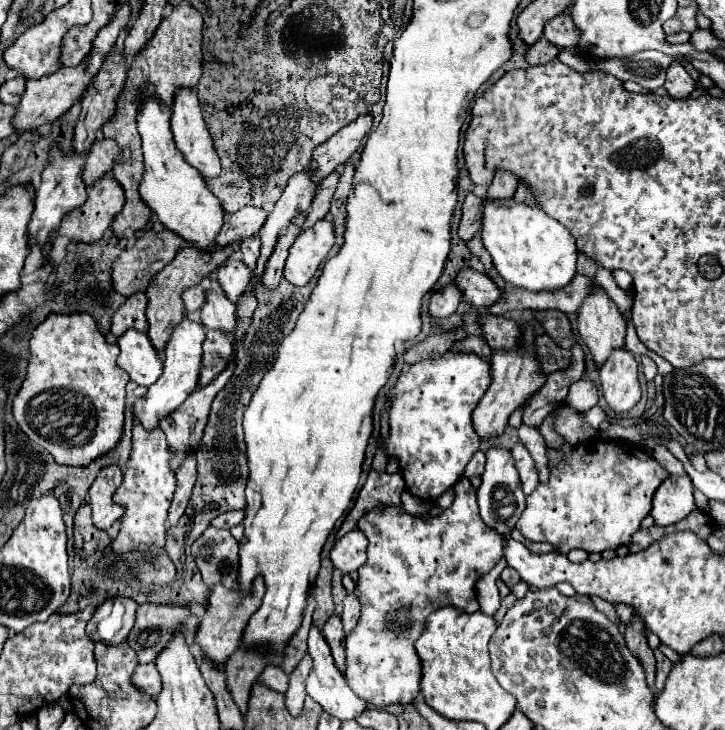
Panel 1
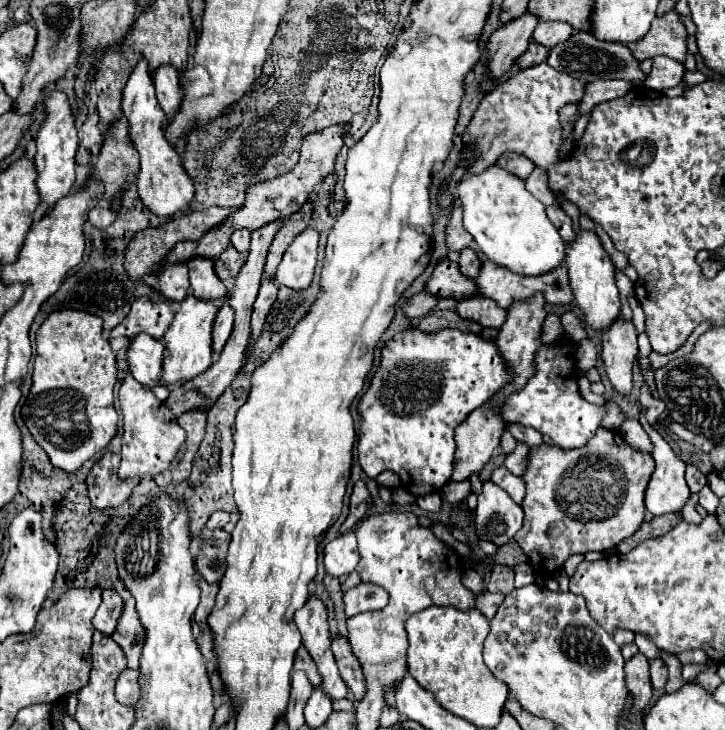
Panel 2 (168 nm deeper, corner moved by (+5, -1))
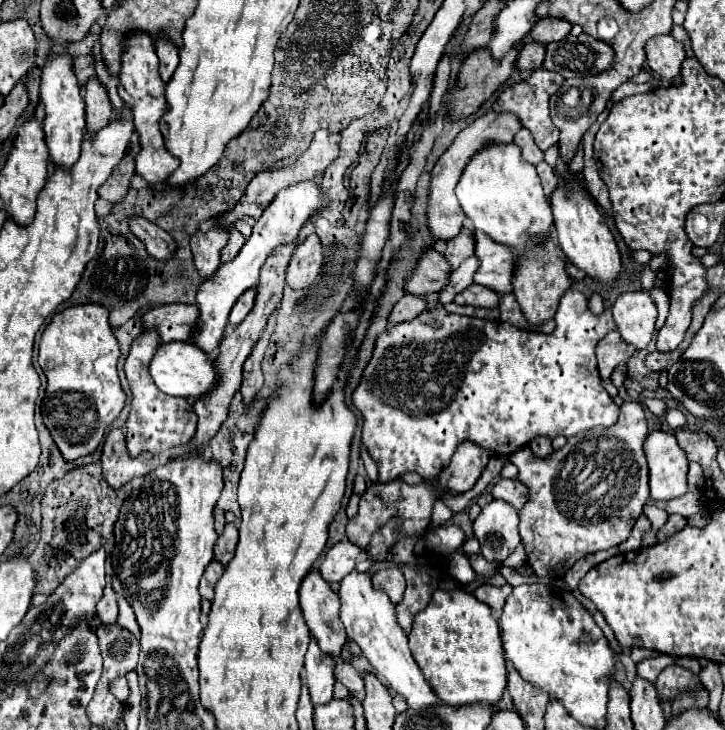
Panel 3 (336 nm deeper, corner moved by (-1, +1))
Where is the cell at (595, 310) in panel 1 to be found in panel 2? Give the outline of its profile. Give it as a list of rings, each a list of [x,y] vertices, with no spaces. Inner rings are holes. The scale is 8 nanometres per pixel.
[[[580,229],[574,241],[566,245],[564,263],[568,267],[568,277],[570,277],[576,303],[584,311],[586,325],[594,329],[604,329],[620,315],[620,293],[614,283],[614,265],[610,261],[610,255],[602,247],[598,235],[594,231]]]

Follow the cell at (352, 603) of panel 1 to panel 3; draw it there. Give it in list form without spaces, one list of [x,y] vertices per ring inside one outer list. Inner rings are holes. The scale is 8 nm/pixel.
[[[386,567],[386,569],[378,571],[372,577],[372,581],[374,581],[374,587],[382,587],[382,591],[386,591],[386,595],[390,597],[390,601],[394,605],[402,599],[406,581],[404,581],[404,575],[398,571],[398,567]]]

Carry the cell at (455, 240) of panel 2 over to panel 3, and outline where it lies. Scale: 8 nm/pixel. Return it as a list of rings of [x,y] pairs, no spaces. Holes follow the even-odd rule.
[[[462,227],[462,231],[448,241],[448,249],[444,253],[444,257],[448,259],[448,263],[452,265],[452,269],[456,269],[466,257],[474,255],[474,233],[470,227]]]

